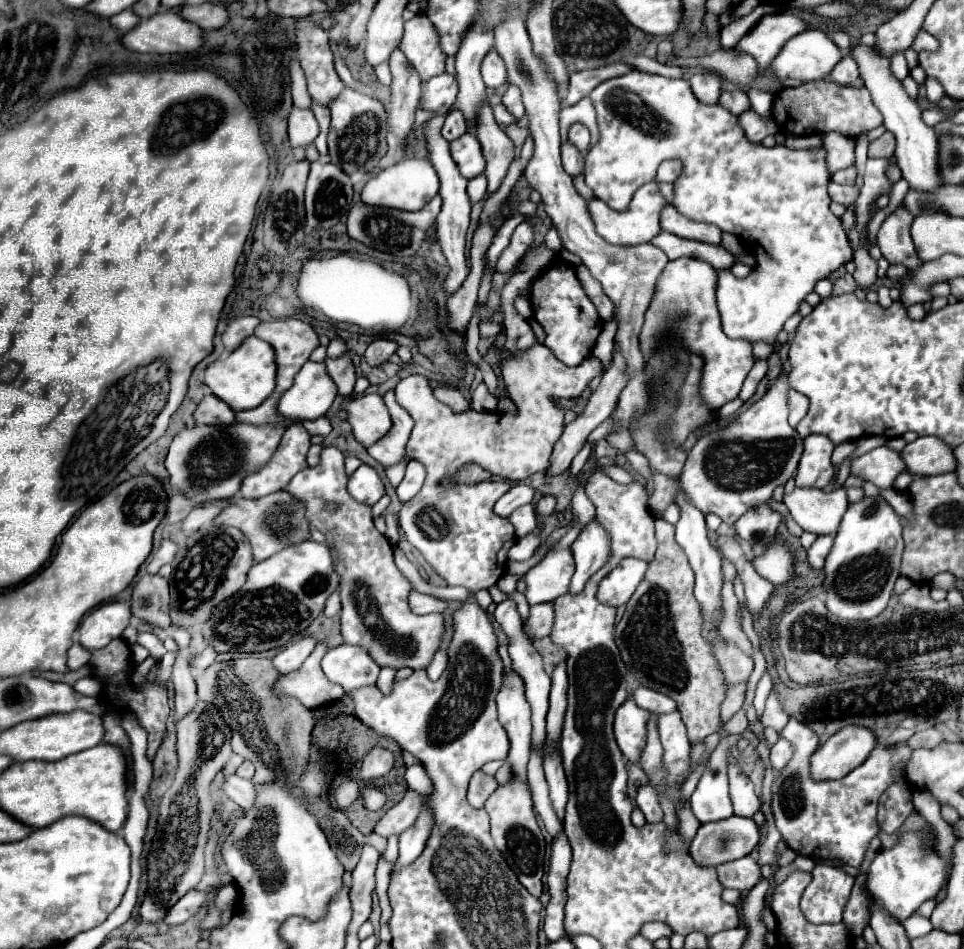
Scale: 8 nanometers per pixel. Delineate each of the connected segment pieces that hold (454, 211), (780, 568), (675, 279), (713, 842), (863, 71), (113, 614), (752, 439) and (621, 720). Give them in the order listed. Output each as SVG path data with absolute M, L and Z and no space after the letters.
M444 116L432 118L428 122L424 122L424 136L426 136L426 148L428 148L428 158L432 162L432 166L436 168L438 176L440 176L440 196L442 196L442 212L436 218L436 234L438 234L438 242L442 246L442 252L448 260L450 272L446 276L444 288L450 294L454 294L454 290L458 290L458 286L462 286L462 282L466 280L466 274L470 272L470 266L466 264L466 230L470 224L470 198L466 194L466 178L460 174L458 166L454 164L452 156L450 156L450 142L446 138L442 138L440 128L444 124Z
M776 540L766 552L752 558L752 566L774 586L782 586L794 578L794 554L784 540Z
M678 258L668 262L664 268L640 334L640 350L644 358L658 348L668 332L676 334L690 352L698 352L704 358L700 394L710 408L722 408L740 394L742 382L754 364L752 342L732 340L722 332L716 308L716 270L706 266L706 262L696 258Z
M730 816L702 824L692 840L690 854L700 866L718 866L748 856L760 842L760 828L752 818Z
M864 44L850 46L846 54L856 60L860 78L864 80L864 86L870 90L874 106L878 106L878 110L884 116L884 128L890 130L898 140L896 158L898 158L902 176L916 190L930 192L930 190L936 190L938 186L942 186L942 178L938 174L938 136L936 136L934 128L924 124L920 106L916 104L916 100L912 100L906 94L902 82L892 74L890 58L880 54L880 50L876 46L864 46Z
M106 602L84 616L78 628L78 642L86 650L98 650L122 636L130 622L130 606L124 602Z
M784 362L778 382L756 404L724 428L700 436L688 452L680 484L702 512L714 512L726 524L734 524L746 510L766 504L774 488L786 484L794 476L804 442L788 424L788 370L790 364Z
M628 698L616 712L614 732L618 746L628 762L638 762L640 754L646 746L646 722L650 720L650 712L638 708L632 698Z

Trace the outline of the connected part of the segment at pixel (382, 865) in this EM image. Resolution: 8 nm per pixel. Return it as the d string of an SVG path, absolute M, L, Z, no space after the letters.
M379 859L375 877L376 887L375 892L379 898L379 905L381 910L380 924L386 924L392 916L392 909L387 895L388 886L390 884L390 872L393 868L393 863Z

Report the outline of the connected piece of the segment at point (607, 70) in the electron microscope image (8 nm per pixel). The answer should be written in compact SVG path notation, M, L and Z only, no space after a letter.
M614 62L614 64L608 64L608 66L596 68L596 70L574 72L570 76L570 80L568 80L568 94L566 94L564 104L568 104L568 106L576 104L584 96L588 96L600 82L616 78L616 76L622 76L622 74L626 74L630 70L634 70L634 68L628 66L626 62Z

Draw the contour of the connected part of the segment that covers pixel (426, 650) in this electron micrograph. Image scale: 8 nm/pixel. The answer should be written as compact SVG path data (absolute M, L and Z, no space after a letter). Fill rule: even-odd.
M292 424L292 426L290 426L290 428L286 430L286 434L282 436L282 442L280 442L280 446L278 446L278 450L276 450L276 454L272 456L272 460L270 460L270 462L268 462L268 464L266 464L266 466L264 466L264 468L260 470L260 472L256 472L256 474L252 474L252 476L248 476L248 478L244 480L244 484L246 484L246 486L242 484L242 496L246 496L246 498L250 498L250 480L258 480L258 482L274 482L274 480L282 480L282 484L284 484L284 480L286 480L286 484L288 484L288 486L286 486L286 490L288 490L288 492L290 492L290 494L292 494L294 498L300 498L300 500L304 500L304 502L306 502L306 516L308 516L308 520L310 520L310 524L312 524L314 528L318 528L318 530L322 530L322 532L326 534L326 542L328 542L328 546L330 546L330 550L332 550L332 556L334 556L334 566L336 566L336 570L338 570L338 574L342 576L342 580L340 580L340 598L342 598L342 612L340 612L340 628L342 628L342 638L344 638L344 642L346 642L346 644L356 644L356 646L362 646L362 648L366 648L366 650L368 650L368 654L370 654L370 658L374 658L374 662L378 662L378 666L382 666L382 668L384 668L384 666L388 666L388 668L394 668L394 670L398 670L398 668L404 668L404 666L408 666L408 668L414 668L414 670L416 670L416 668L428 668L428 664L430 664L430 660L432 660L432 656L434 656L434 652L436 652L436 650L438 650L438 646L440 646L440 638L442 638L442 632L444 632L444 622L442 622L442 616L416 616L416 614L412 614L412 612L410 612L410 608L408 608L408 594L410 594L410 592L414 590L414 586L412 586L412 582L410 582L410 580L408 580L408 578L406 578L406 576L404 576L404 574L402 574L402 572L398 570L398 566L394 564L394 552L392 552L392 546L390 546L390 542L388 542L388 538L386 538L384 534L380 534L380 532L376 530L376 526L374 526L374 520L372 520L372 508L370 508L368 504L360 504L360 502L356 501L348 493L347 491L348 476L346 476L346 472L344 472L344 454L342 454L342 452L338 450L338 448L334 448L334 446L328 446L328 448L324 448L324 450L322 450L322 458L320 458L320 464L318 464L318 466L314 466L314 468L306 468L306 466L308 466L308 464L306 464L306 452L308 452L308 448L310 448L310 434L306 432L306 428L304 428L302 424ZM332 503L338 503L338 508L336 508L336 510L330 510L330 512L328 512L328 510L324 510L324 508L326 508L328 504L332 504Z

